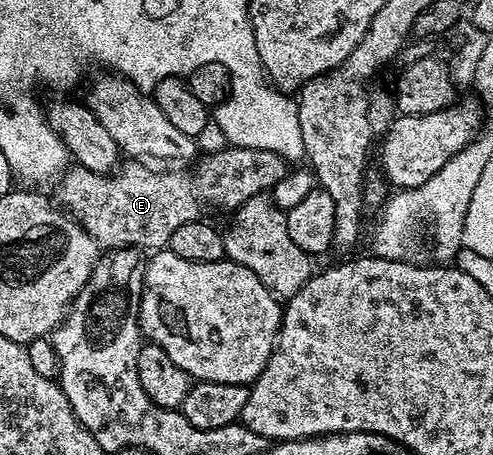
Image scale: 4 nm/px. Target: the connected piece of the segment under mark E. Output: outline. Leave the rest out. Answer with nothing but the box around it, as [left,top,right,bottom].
[57,146,288,250]

